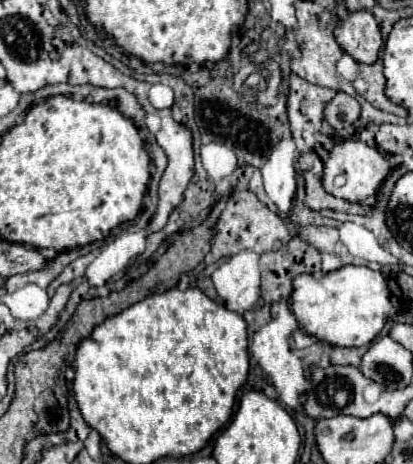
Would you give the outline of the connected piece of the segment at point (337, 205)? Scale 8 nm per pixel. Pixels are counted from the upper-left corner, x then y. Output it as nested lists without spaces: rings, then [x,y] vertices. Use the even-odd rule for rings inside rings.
[[[312,171],[304,173],[306,179],[306,203],[308,207],[312,207],[314,211],[322,211],[322,209],[332,209],[332,211],[344,211],[344,213],[356,213],[356,215],[368,215],[368,211],[358,205],[358,203],[348,203],[344,199],[336,199],[330,193],[324,191],[320,177],[316,177]]]

